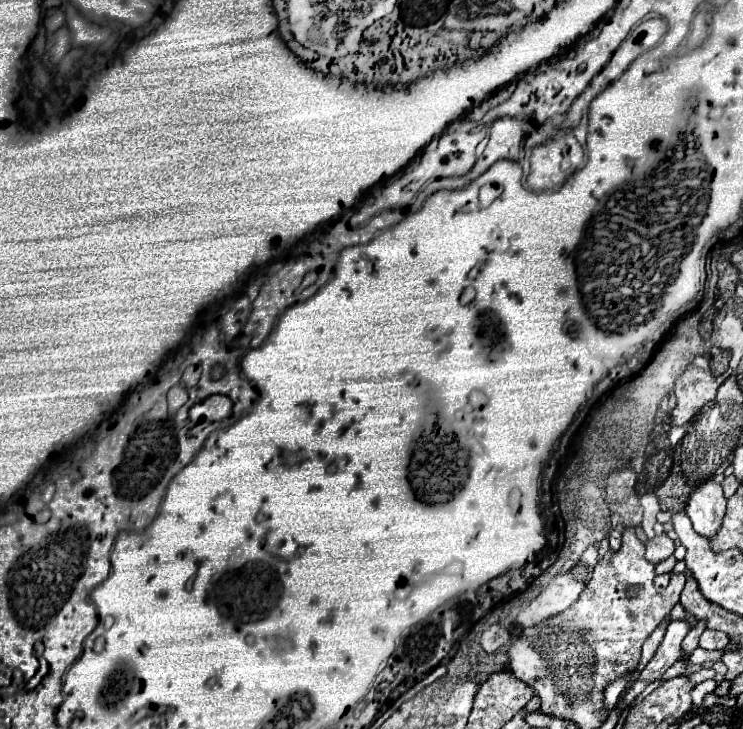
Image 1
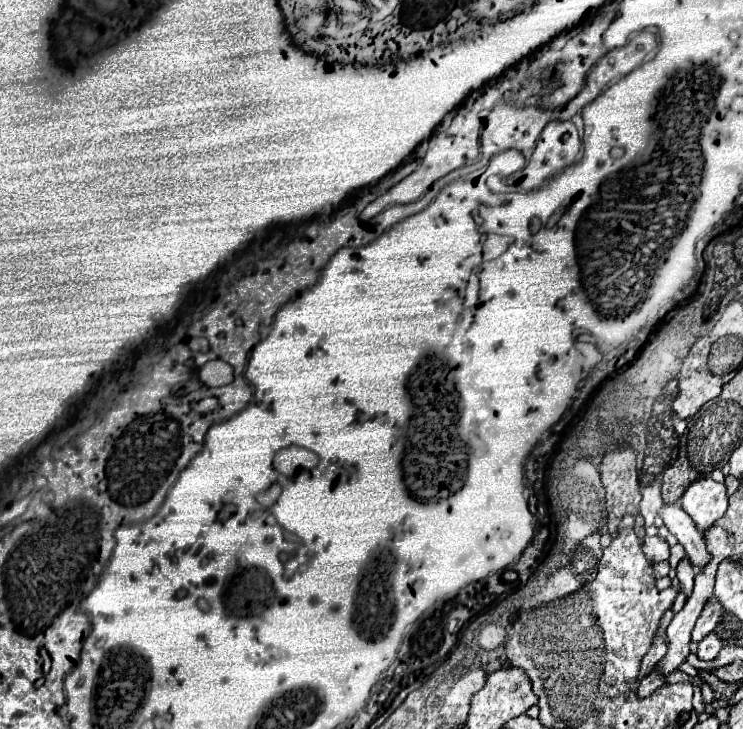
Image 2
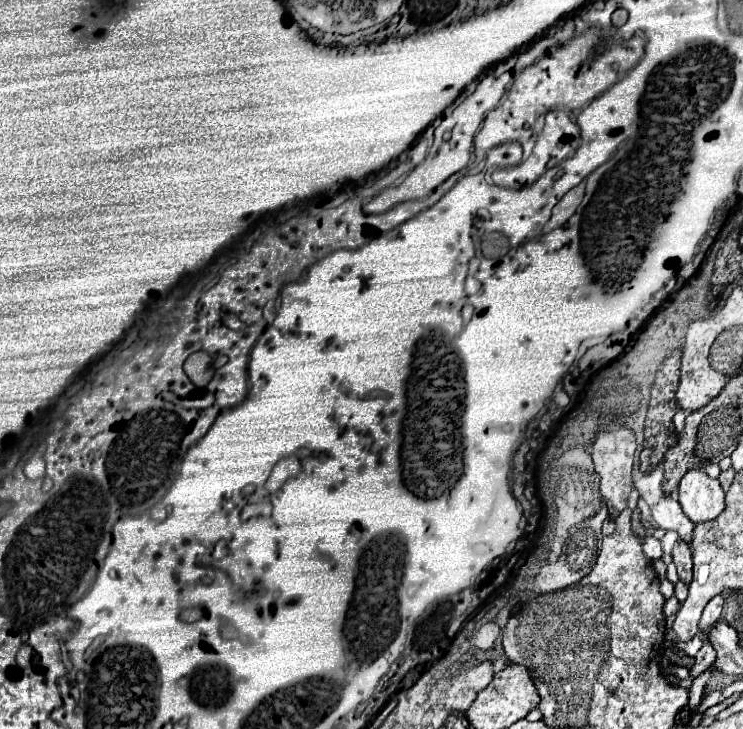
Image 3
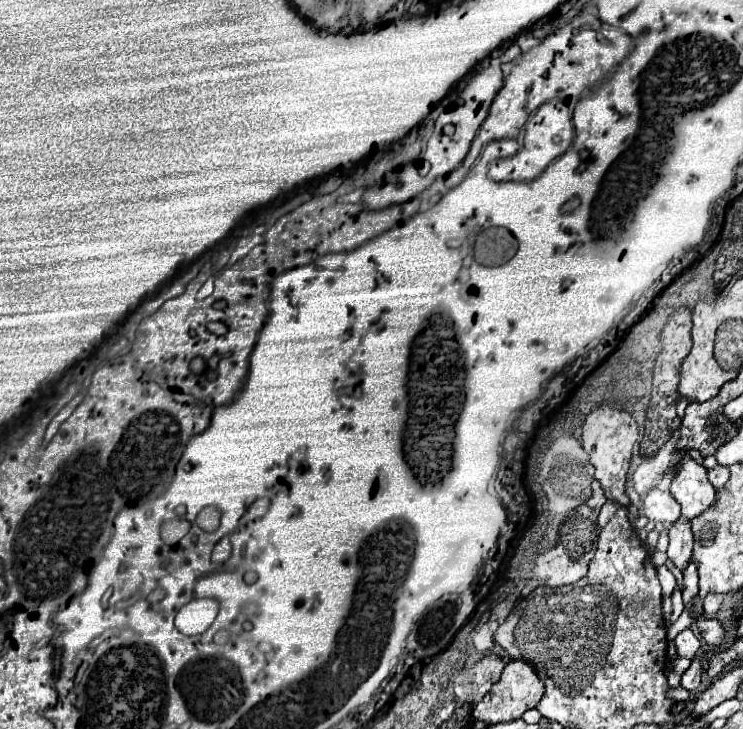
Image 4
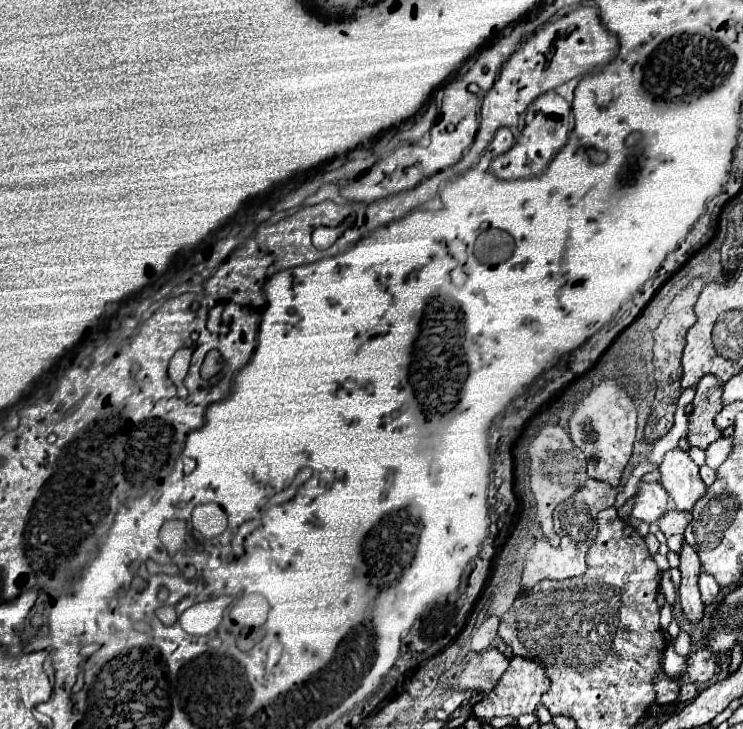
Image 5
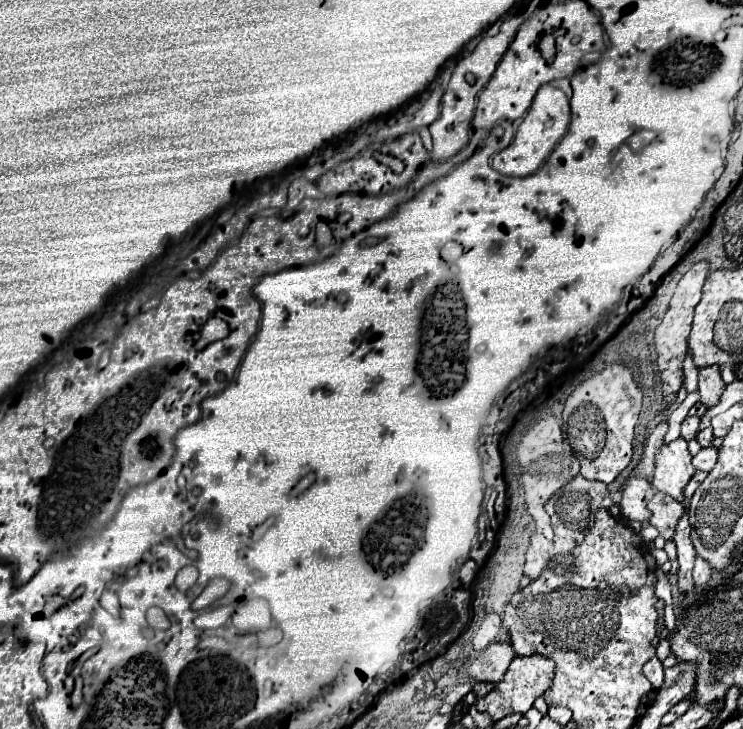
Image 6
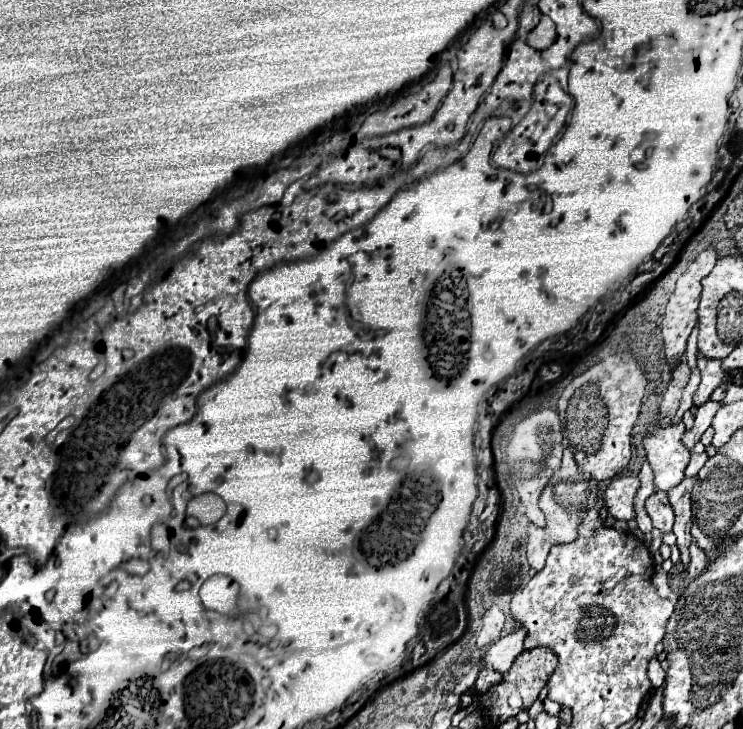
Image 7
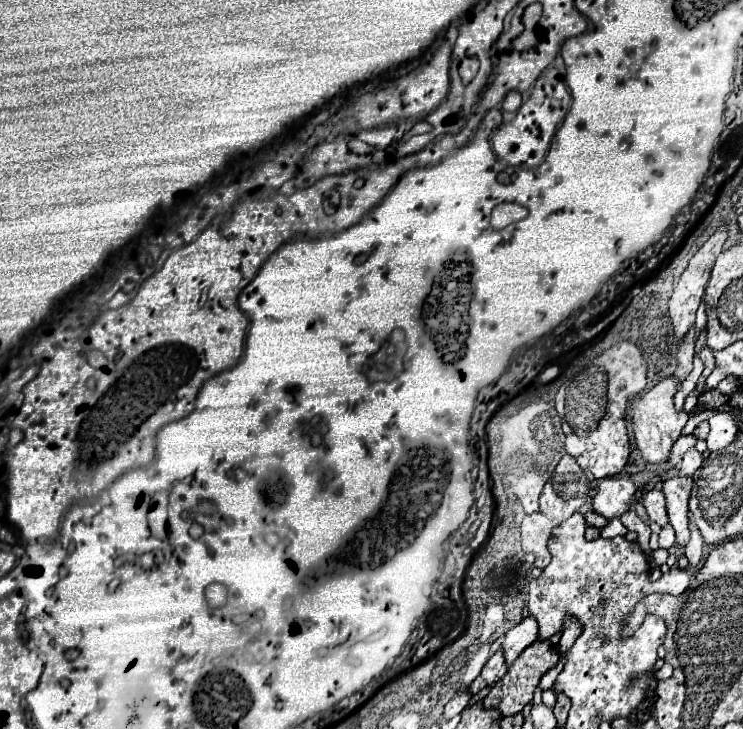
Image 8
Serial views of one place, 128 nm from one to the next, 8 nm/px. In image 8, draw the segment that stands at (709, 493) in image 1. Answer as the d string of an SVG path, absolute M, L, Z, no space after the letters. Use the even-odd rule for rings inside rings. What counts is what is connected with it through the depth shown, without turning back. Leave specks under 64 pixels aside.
M668 376L668 378L660 380L656 386L652 386L650 390L644 390L636 398L632 398L632 402L630 402L634 442L640 450L640 454L644 456L644 460L650 464L656 464L656 466L666 464L666 460L670 456L670 448L674 446L682 428L688 422L688 414L684 410L674 408L674 394L678 392L678 388L680 388L680 380L676 376Z

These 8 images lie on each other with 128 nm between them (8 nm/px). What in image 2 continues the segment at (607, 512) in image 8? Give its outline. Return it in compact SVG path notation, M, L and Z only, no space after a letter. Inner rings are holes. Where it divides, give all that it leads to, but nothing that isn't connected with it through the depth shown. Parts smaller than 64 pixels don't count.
M680 502L674 504L664 504L658 510L660 518L664 520L664 526L678 538L678 542L684 546L686 556L690 558L692 566L696 570L704 568L710 560L710 554L706 552L706 544L704 544L704 536L702 532L694 526L692 518L682 510Z

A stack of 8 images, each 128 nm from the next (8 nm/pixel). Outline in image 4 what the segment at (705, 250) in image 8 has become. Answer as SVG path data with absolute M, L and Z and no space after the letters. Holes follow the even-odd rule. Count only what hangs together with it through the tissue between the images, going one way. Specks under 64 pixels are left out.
M680 306L666 322L660 334L662 350L658 352L656 366L654 366L654 386L652 386L652 404L654 404L654 394L660 394L662 382L672 382L678 390L678 368L682 360L688 356L690 346L692 346L692 318L690 310L686 306Z

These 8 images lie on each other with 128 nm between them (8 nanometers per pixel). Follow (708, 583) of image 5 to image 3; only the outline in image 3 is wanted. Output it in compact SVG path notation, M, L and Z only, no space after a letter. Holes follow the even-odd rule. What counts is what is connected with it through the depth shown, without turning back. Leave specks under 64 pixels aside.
M714 596L708 606L704 608L702 612L702 618L700 618L700 630L708 630L712 628L718 620L720 620L720 612L722 612L722 604L724 604L724 598L722 596Z

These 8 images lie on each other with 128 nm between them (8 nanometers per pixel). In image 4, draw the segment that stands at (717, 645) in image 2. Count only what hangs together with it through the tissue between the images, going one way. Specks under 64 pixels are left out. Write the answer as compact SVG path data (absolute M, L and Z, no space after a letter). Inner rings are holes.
M692 660L692 666L684 672L680 686L686 688L688 692L696 692L698 684L700 684L700 674L702 674L702 670L704 670L702 666L704 666L702 660Z

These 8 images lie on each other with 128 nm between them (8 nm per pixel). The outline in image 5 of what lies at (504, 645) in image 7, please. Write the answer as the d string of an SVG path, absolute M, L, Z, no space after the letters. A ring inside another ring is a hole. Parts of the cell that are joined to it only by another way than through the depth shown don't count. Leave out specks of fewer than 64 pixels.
M498 648L476 654L460 674L460 688L466 692L488 694L508 668L508 658Z

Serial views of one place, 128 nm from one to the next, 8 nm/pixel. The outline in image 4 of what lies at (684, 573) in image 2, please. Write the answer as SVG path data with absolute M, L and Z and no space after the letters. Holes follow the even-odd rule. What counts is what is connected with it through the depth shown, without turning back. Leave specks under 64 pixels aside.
M680 518L676 524L668 528L668 558L684 570L692 558L692 532L690 532L690 520Z

